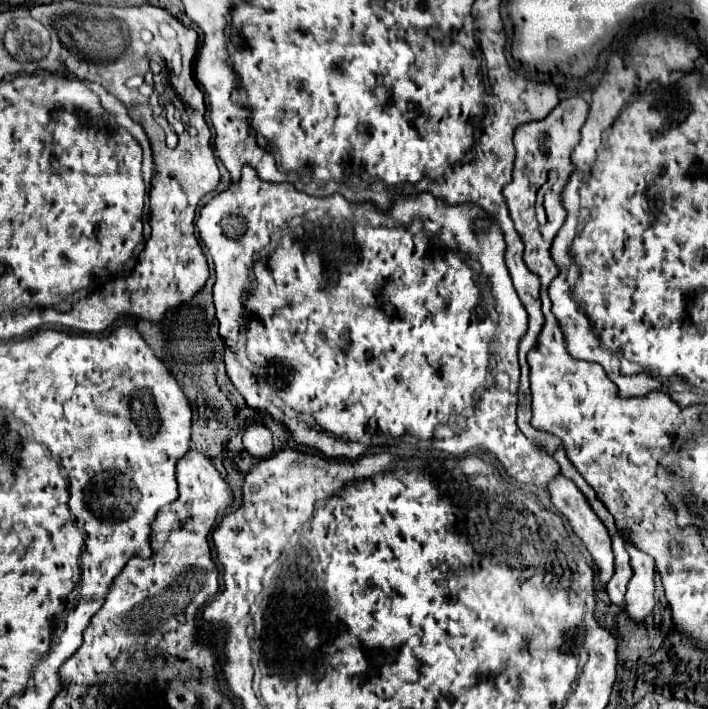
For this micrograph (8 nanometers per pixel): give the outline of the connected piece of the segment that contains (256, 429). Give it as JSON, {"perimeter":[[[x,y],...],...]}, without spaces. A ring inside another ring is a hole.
{"perimeter":[[[252,425],[244,431],[244,447],[250,455],[258,459],[266,459],[274,449],[272,433],[264,425]]]}

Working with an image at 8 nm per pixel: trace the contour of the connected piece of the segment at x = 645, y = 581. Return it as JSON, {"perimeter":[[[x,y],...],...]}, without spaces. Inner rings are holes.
{"perimeter":[[[626,545],[630,553],[630,565],[634,577],[628,583],[626,591],[626,611],[632,621],[644,621],[654,609],[654,559],[632,545]]]}

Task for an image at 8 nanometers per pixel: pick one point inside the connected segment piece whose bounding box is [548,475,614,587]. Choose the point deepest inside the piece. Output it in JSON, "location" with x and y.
{"location":[566,497]}

